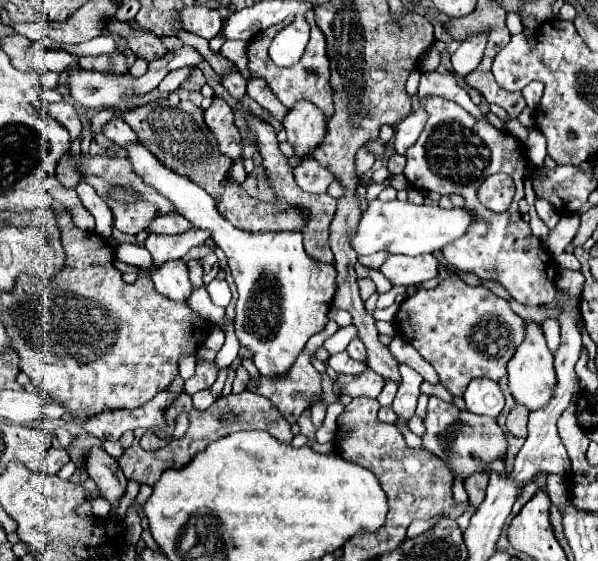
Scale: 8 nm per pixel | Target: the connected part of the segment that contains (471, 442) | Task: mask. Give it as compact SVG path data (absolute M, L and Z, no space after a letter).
M435 395L429 397L429 409L423 423L427 427L427 433L423 435L423 447L439 455L439 459L443 459L447 467L459 473L463 479L467 479L477 471L489 471L487 463L503 459L507 451L507 439L495 419L487 419L471 411L461 411L455 405L445 403Z

